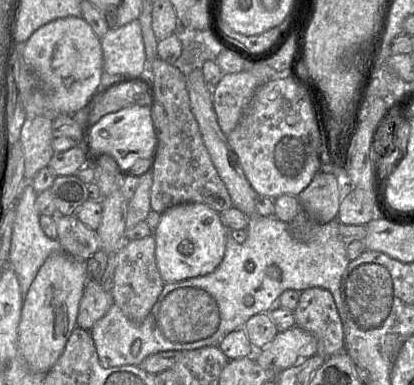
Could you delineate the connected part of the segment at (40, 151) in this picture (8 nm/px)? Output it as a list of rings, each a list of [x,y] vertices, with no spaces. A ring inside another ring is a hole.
[[[45,116],[27,117],[21,127],[20,142],[24,153],[24,178],[32,180],[39,170],[48,166],[55,152],[52,147],[53,120]]]

